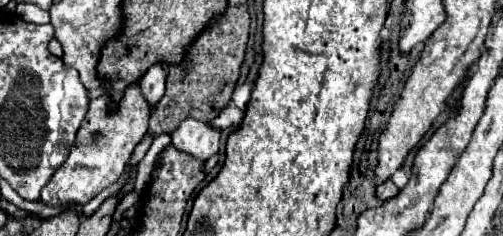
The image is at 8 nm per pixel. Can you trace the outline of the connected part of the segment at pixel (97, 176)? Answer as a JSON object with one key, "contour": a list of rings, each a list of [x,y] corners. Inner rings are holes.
{"contour":[[[131,84],[125,90],[125,96],[123,96],[117,112],[109,114],[107,92],[103,92],[99,98],[91,100],[89,112],[77,132],[77,140],[75,140],[65,164],[61,164],[61,168],[53,174],[53,180],[49,180],[49,184],[41,190],[41,202],[49,204],[49,206],[70,204],[85,206],[101,190],[105,190],[109,184],[113,184],[125,170],[135,146],[147,134],[149,116],[151,116],[151,108],[149,108],[149,104],[145,104],[139,84]]]}

